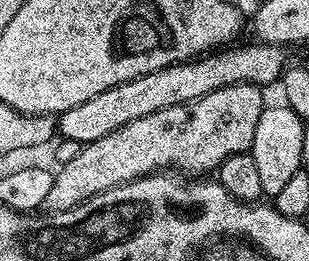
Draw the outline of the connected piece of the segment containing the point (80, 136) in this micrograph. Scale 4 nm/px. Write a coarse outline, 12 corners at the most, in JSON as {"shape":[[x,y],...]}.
{"shape":[[278,43],[224,49],[122,81],[66,109],[59,134],[93,143],[158,109],[284,74]]}

